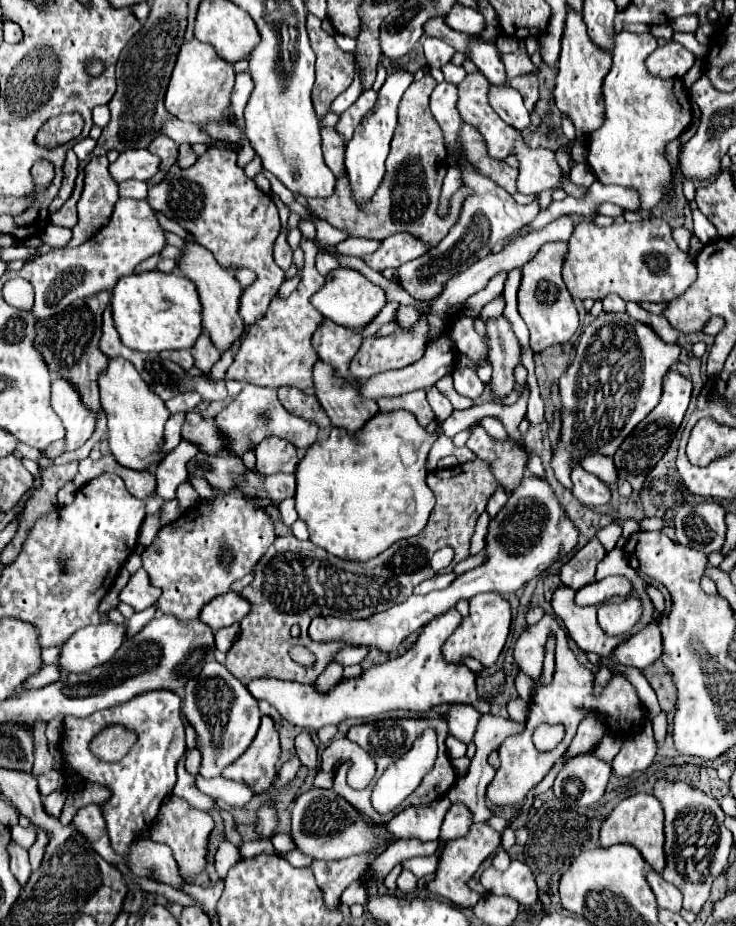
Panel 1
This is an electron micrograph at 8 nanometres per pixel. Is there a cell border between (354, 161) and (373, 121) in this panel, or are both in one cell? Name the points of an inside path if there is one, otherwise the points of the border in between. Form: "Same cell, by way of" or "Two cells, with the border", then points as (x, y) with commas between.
Same cell, by way of (362, 148)

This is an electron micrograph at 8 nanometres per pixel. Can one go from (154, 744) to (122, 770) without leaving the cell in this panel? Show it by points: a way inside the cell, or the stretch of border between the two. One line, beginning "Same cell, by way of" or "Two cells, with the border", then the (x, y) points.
Same cell, by way of (135, 770)

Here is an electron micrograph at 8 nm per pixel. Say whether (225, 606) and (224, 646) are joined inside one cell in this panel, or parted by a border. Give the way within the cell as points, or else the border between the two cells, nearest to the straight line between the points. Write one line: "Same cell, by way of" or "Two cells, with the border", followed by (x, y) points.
Two cells, with the border (215, 632), (219, 631), (222, 628), (231, 626), (234, 623), (240, 622)

